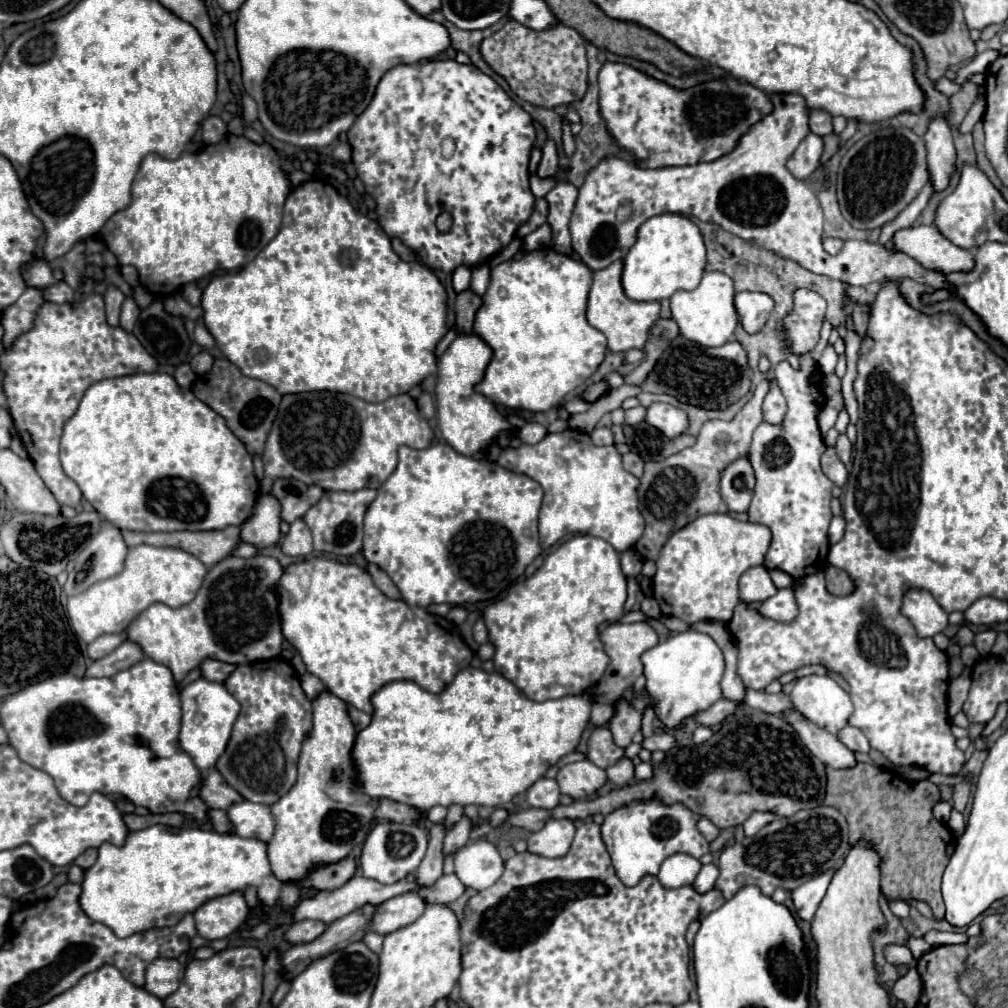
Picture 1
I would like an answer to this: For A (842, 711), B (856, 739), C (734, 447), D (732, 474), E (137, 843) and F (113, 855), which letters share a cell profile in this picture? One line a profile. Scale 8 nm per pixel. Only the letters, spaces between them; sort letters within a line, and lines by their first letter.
A
B
C
D
E F

